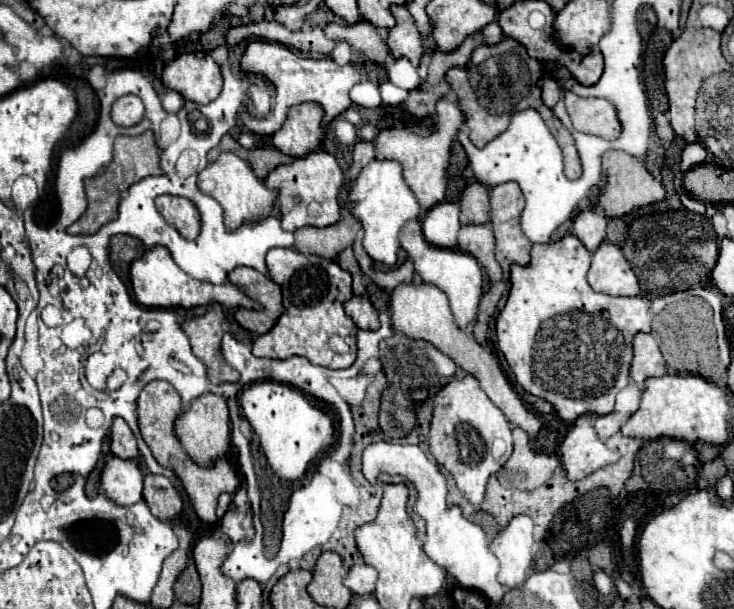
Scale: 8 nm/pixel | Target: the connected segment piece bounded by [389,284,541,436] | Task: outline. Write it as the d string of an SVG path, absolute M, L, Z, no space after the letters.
M403 284L403 286L397 286L391 292L389 310L391 310L391 324L393 324L395 332L401 332L401 334L405 334L409 338L415 338L415 340L419 340L419 338L427 340L437 350L443 350L443 354L447 354L459 368L463 368L467 374L475 376L481 382L481 388L485 390L485 394L505 414L505 418L511 424L523 428L529 436L535 436L539 432L541 422L535 416L535 412L527 410L525 404L521 402L521 398L515 394L515 390L507 382L505 374L501 372L497 358L491 352L487 352L483 346L479 346L475 342L475 338L467 336L453 322L453 316L451 316L451 310L449 310L449 300L437 286L431 286L431 284L419 284L419 286Z

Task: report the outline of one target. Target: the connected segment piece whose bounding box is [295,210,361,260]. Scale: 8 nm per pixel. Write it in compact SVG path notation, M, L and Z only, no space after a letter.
M343 210L343 216L337 224L327 228L303 226L295 230L295 250L301 254L317 254L321 258L335 260L339 252L353 244L359 228L361 224L347 210Z

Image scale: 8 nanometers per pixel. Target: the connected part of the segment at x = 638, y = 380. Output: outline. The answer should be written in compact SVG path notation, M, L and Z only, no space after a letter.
M639 332L633 340L633 362L631 362L631 380L643 390L645 388L645 378L649 376L663 376L667 374L665 370L665 360L661 356L661 350L651 334Z

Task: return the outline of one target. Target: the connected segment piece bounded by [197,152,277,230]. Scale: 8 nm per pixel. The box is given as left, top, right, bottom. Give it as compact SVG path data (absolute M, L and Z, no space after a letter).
M223 152L213 164L201 170L197 176L197 186L203 194L215 198L221 204L227 230L237 230L239 226L243 226L243 222L259 222L271 216L277 202L277 192L269 190L263 180L253 174L249 164L233 152Z

